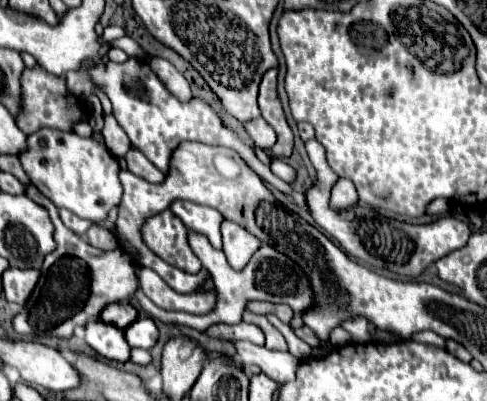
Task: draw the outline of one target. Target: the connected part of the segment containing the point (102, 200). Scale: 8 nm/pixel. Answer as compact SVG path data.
M49 127L29 135L27 149L19 155L21 165L31 177L33 185L45 197L49 197L57 205L57 209L65 207L93 223L107 221L109 209L117 207L121 201L121 165L113 157L115 155L93 137L85 139L79 137L75 131L61 131Z

